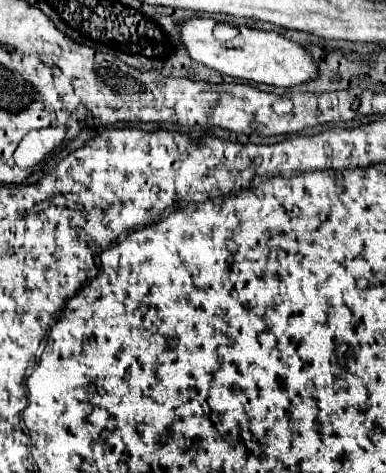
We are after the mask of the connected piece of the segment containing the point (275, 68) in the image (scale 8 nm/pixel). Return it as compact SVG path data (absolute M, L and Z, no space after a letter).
M189 19L179 27L181 43L189 51L191 59L223 75L275 87L295 87L319 75L319 65L309 53L309 49L275 31L233 27L227 23L215 23L213 19Z

